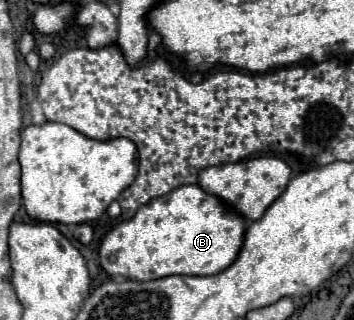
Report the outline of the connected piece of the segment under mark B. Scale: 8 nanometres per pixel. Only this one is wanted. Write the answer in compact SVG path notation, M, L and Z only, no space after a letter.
M199 185L177 187L163 197L155 197L141 205L133 219L113 227L99 245L99 263L111 277L125 277L131 281L151 281L167 275L215 275L227 269L243 243L245 219L223 205L217 197L207 195Z

